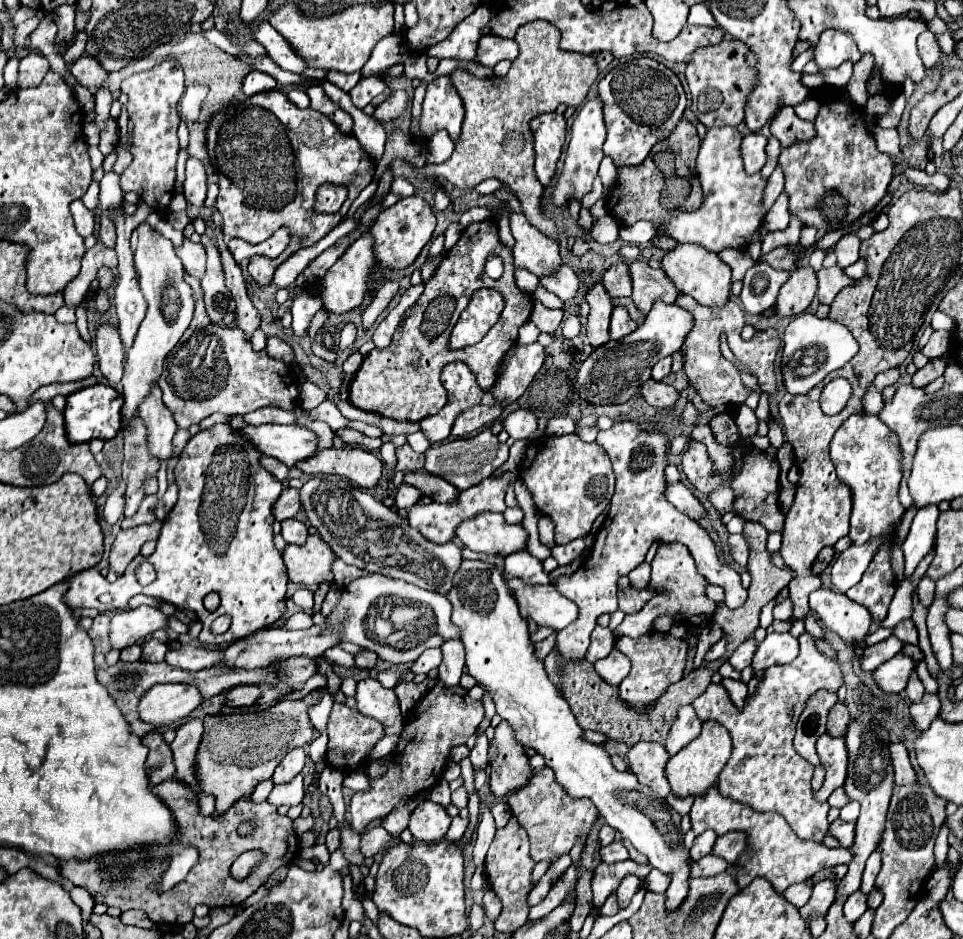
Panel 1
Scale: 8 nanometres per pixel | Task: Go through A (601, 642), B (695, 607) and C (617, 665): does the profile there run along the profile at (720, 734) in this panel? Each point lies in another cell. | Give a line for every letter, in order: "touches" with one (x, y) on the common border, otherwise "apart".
A: apart
B: apart
C: apart

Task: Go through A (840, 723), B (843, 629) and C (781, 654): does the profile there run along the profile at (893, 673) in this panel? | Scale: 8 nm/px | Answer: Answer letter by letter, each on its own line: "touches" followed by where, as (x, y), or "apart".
A: apart
B: apart
C: apart

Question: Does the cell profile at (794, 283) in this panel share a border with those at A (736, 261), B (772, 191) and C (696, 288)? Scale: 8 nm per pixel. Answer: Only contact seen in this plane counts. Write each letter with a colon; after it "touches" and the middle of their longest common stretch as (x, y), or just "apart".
A: apart
B: apart
C: apart

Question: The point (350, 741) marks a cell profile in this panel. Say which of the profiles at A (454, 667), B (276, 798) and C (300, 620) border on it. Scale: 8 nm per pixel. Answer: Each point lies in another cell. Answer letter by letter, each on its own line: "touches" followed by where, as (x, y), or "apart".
A: apart
B: apart
C: apart

